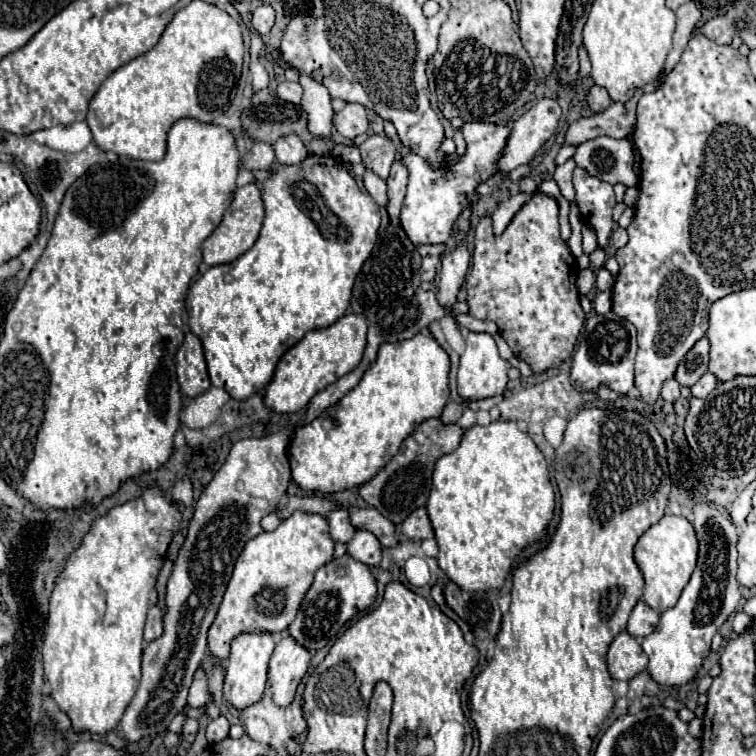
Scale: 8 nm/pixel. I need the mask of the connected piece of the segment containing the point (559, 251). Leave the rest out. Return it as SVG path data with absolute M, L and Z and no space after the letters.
M535 193L533 199L527 201L513 217L503 235L495 237L491 229L491 217L483 217L475 231L473 263L465 279L469 293L469 313L477 319L495 321L501 337L509 343L515 357L523 359L533 369L533 373L545 373L547 369L555 369L571 357L575 341L585 323L585 313L579 305L579 291L575 285L579 267L559 233L557 201L549 195Z

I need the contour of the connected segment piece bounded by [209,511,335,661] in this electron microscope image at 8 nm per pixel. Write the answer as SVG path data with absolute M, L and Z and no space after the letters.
M293 511L287 519L281 519L279 527L275 531L263 531L257 537L249 539L243 553L239 555L233 577L227 585L223 603L219 607L219 613L209 629L209 649L219 659L225 661L229 657L231 641L241 633L281 633L287 631L287 627L293 623L299 605L307 593L307 589L313 583L315 571L329 563L333 559L335 541L329 535L329 523L323 515L305 513L305 511Z

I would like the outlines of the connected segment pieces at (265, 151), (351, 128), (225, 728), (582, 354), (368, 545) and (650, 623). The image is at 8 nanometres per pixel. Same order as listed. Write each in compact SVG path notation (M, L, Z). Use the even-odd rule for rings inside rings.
M253 143L253 149L249 149L241 157L241 167L247 171L259 171L259 169L269 169L275 161L275 151L269 143Z
M347 103L343 111L335 113L335 129L339 135L347 139L355 139L361 133L367 133L369 129L369 119L367 119L367 109L359 103Z
M223 715L209 721L209 725L207 725L207 741L209 743L223 741L227 737L227 733L229 733L229 723L227 723L227 719Z
M613 311L605 315L593 315L585 323L585 335L579 337L577 349L571 359L571 385L577 391L597 391L599 387L609 387L615 393L629 393L633 389L633 361L637 353L637 331L635 327L615 315Z
M357 531L355 537L349 541L347 553L357 561L375 567L381 561L381 543L371 531Z
M639 601L635 605L635 609L631 611L631 617L627 623L627 633L631 633L637 639L643 639L657 627L657 623L659 623L659 613L655 609L651 609L649 605L645 605L643 601Z

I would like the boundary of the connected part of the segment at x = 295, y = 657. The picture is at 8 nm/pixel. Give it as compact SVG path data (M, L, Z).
M291 635L283 637L271 655L269 661L269 681L273 701L281 707L289 705L295 697L295 689L303 675L309 669L311 653L305 647L299 647Z

